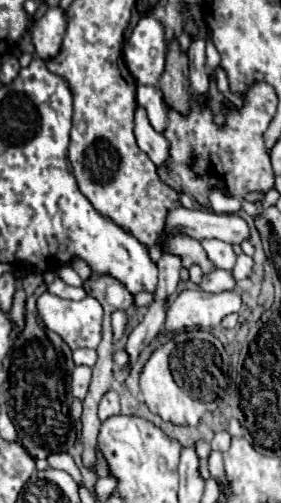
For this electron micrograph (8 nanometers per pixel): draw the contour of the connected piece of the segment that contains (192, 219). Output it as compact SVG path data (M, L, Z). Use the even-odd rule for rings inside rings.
M178 207L178 209L168 213L166 227L170 233L184 233L184 235L190 235L198 241L202 241L206 237L216 237L216 239L222 239L230 245L240 245L244 239L250 239L250 225L242 217L238 217L238 215L216 215L214 211L206 211L206 209L202 211L202 209Z

